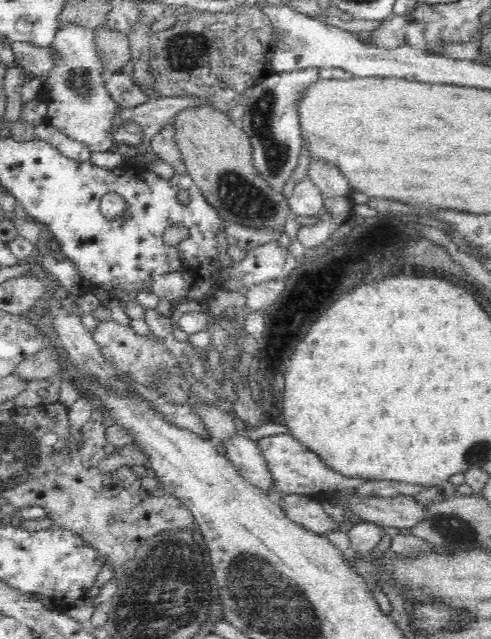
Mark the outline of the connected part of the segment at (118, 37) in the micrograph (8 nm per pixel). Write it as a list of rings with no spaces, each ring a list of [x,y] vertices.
[[[109,23],[100,24],[95,29],[94,44],[106,75],[114,74],[130,59],[129,38]]]

